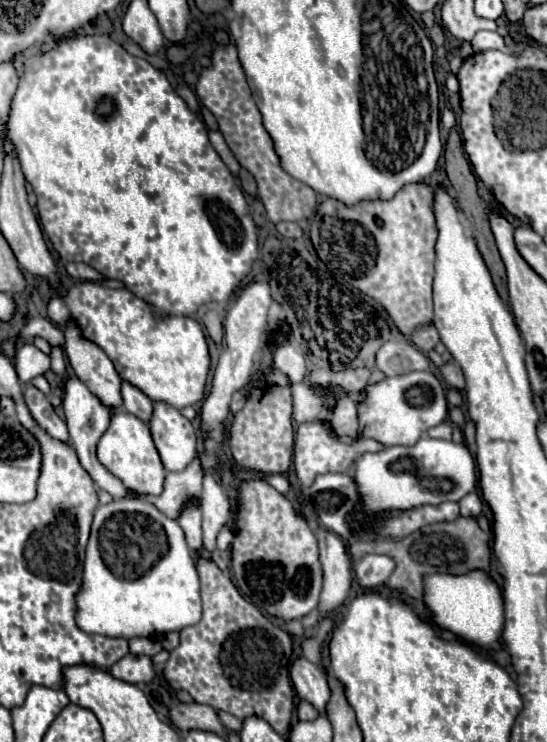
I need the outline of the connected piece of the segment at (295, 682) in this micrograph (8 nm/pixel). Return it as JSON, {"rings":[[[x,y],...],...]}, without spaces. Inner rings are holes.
{"rings":[[[298,656],[290,664],[290,680],[298,696],[314,704],[318,712],[324,714],[324,706],[330,698],[330,686],[324,672],[316,664],[308,662],[304,656]]]}

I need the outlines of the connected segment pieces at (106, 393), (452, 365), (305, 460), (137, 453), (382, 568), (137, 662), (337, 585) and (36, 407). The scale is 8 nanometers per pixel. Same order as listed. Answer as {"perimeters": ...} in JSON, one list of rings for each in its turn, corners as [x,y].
{"perimeters":[[[[68,324],[62,328],[66,336],[64,352],[70,360],[70,366],[74,374],[92,390],[92,394],[98,396],[98,400],[112,410],[120,410],[122,400],[122,378],[114,370],[114,364],[110,358],[86,338],[80,338],[80,330],[76,330],[76,324]]],[[[446,362],[440,368],[440,372],[442,372],[448,386],[452,386],[452,388],[456,388],[460,392],[464,390],[464,374],[462,374],[462,370],[460,370],[460,366],[456,362]]],[[[316,422],[316,424],[300,424],[298,430],[296,430],[296,440],[294,440],[294,468],[296,468],[296,476],[302,484],[302,488],[308,488],[316,474],[326,474],[326,472],[344,472],[348,474],[352,470],[352,462],[364,454],[364,452],[376,452],[376,450],[382,450],[384,446],[380,446],[378,442],[372,442],[372,440],[364,440],[364,438],[358,438],[356,444],[338,444],[334,440],[334,436],[330,434],[328,426],[322,424],[322,422]]],[[[124,410],[112,414],[110,426],[98,442],[98,458],[102,466],[108,468],[114,476],[118,476],[128,490],[140,494],[152,494],[152,496],[160,494],[164,486],[166,470],[164,466],[160,466],[160,456],[156,454],[156,446],[152,442],[148,426],[134,414],[128,414]]],[[[368,554],[358,564],[354,564],[358,584],[364,590],[374,590],[382,586],[392,574],[392,570],[394,570],[392,558],[382,556],[382,554]]],[[[126,654],[116,664],[112,664],[108,668],[108,672],[114,678],[130,682],[130,684],[146,684],[146,682],[152,682],[156,678],[152,660],[148,656],[144,656],[144,654],[140,654],[140,656]]],[[[318,526],[316,540],[320,546],[320,564],[324,572],[318,612],[320,616],[326,616],[348,598],[352,584],[350,556],[346,554],[342,540],[336,538],[336,534],[332,534],[330,530],[324,530],[324,526]]],[[[36,394],[36,396],[24,396],[26,406],[30,408],[34,420],[38,422],[40,428],[44,428],[52,438],[62,440],[62,442],[70,442],[68,440],[68,428],[66,422],[58,418],[58,414],[54,412],[52,404],[48,402],[48,398],[44,394]]]]}

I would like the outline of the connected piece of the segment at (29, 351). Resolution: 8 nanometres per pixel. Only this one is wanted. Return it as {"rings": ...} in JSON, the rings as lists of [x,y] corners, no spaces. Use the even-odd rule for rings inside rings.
{"rings":[[[24,344],[16,354],[16,372],[22,384],[28,384],[32,378],[46,374],[50,368],[50,356],[42,354],[36,346]]]}

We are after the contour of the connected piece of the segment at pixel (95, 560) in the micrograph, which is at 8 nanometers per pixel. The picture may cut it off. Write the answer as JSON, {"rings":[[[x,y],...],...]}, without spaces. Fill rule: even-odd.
{"rings":[[[142,498],[112,500],[94,512],[92,532],[88,540],[88,556],[84,558],[82,586],[76,594],[76,626],[86,634],[102,634],[112,638],[158,638],[168,632],[180,632],[200,620],[200,580],[196,562],[186,546],[184,532],[176,520],[160,514],[156,506]]]}

